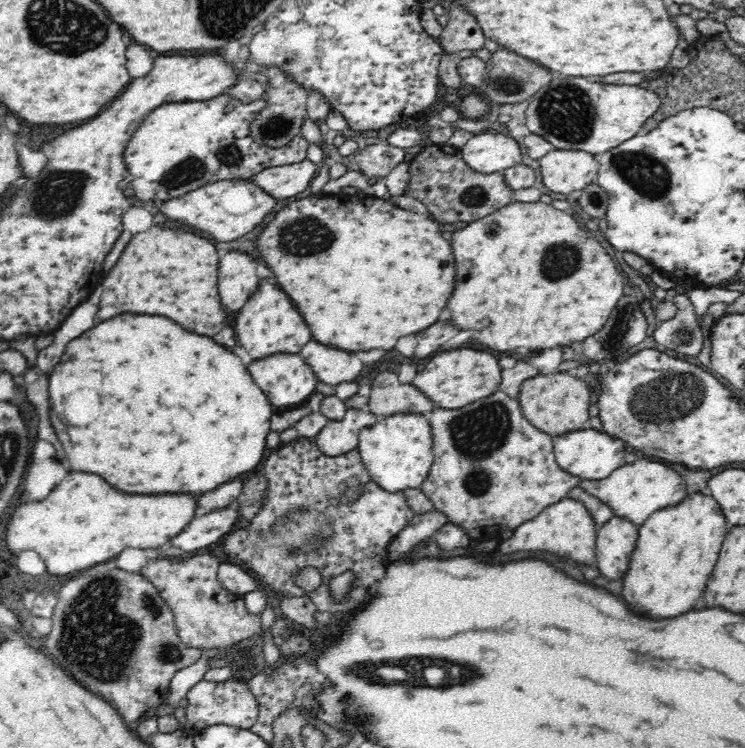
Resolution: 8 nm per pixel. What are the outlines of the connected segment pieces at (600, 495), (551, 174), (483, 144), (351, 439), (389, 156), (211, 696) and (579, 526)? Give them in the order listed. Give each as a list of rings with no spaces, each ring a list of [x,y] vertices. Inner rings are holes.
[[[644,458],[619,466],[604,479],[582,479],[579,487],[608,505],[608,508],[614,511],[614,515],[628,519],[638,526],[641,526],[653,512],[675,505],[687,495],[686,483],[675,471],[674,466],[670,466],[670,464],[664,466],[664,464]]]
[[[552,149],[538,160],[546,188],[560,194],[582,190],[596,180],[599,162],[581,150]]]
[[[492,131],[474,135],[461,148],[470,170],[484,174],[503,172],[522,162],[522,150],[513,137]]]
[[[347,409],[340,420],[328,419],[313,441],[326,456],[340,456],[356,449],[360,432],[372,428],[379,420],[368,409]]]
[[[379,142],[366,146],[359,160],[363,166],[362,174],[368,179],[376,176],[381,180],[395,166],[404,162],[404,149]]]
[[[234,674],[226,682],[198,682],[185,697],[188,699],[186,706],[186,720],[192,728],[206,728],[217,724],[249,729],[258,719],[258,701],[254,693],[250,693],[250,685],[244,679]]]
[[[566,496],[542,509],[533,519],[517,526],[510,538],[499,543],[496,551],[504,556],[518,550],[526,552],[544,550],[568,556],[577,563],[592,565],[595,564],[596,537],[594,517],[590,515],[586,505],[582,501]]]

